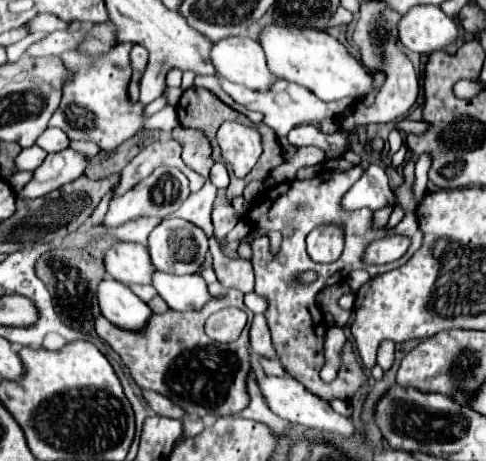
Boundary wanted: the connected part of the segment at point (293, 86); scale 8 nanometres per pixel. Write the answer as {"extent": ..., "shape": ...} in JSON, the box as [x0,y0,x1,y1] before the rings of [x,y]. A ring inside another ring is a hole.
{"extent":[221,79,351,137],"shape":[[[221,79],[221,87],[227,95],[231,95],[237,103],[245,105],[247,109],[251,111],[259,111],[263,113],[263,123],[267,127],[271,127],[275,131],[277,137],[285,137],[293,127],[297,125],[303,125],[303,123],[313,123],[313,121],[321,121],[325,117],[337,117],[343,113],[343,109],[347,109],[351,105],[351,99],[345,99],[345,101],[339,101],[339,103],[327,103],[327,101],[321,101],[319,97],[315,97],[309,89],[297,85],[297,83],[291,83],[291,81],[279,81],[275,83],[275,87],[271,87],[271,91],[265,91],[265,93],[257,93],[257,91],[251,91],[243,85],[237,85],[237,83],[231,83],[227,79]]]}

